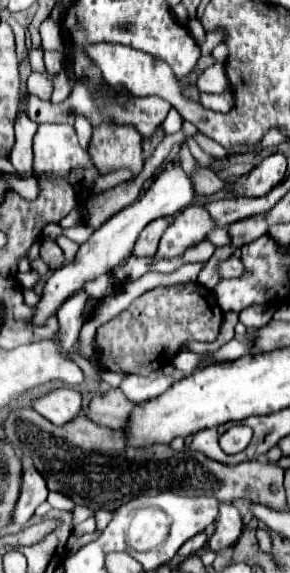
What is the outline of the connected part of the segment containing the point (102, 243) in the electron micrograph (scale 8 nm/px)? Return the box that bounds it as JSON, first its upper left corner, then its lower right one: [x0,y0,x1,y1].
[33,167,195,325]

